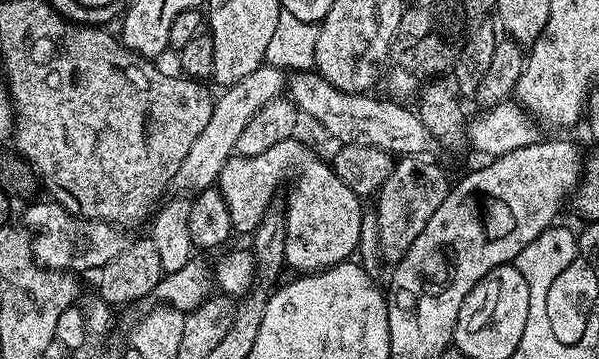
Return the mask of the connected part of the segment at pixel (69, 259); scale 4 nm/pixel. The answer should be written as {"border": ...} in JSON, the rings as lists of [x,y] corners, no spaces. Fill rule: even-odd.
{"border":[[[44,200],[29,206],[23,215],[24,221],[28,224],[25,225],[30,230],[37,231],[32,240],[32,255],[40,267],[68,273],[80,273],[79,271],[93,273],[123,252],[127,239],[117,233],[118,230],[112,224],[81,218],[68,213],[55,200]]]}

